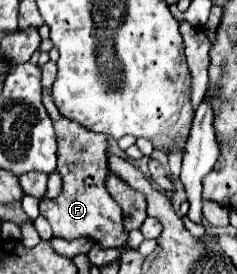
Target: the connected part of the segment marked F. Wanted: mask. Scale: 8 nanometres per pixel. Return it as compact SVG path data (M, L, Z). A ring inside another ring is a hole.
M43 89L43 105L53 119L53 127L57 133L57 171L63 177L63 191L55 199L41 199L41 213L47 217L49 225L53 227L55 237L75 239L75 237L91 237L101 247L121 247L125 245L127 233L123 229L123 211L111 199L105 189L105 177L109 175L107 167L107 137L87 127L73 123L71 119L63 117L53 99L51 89Z

